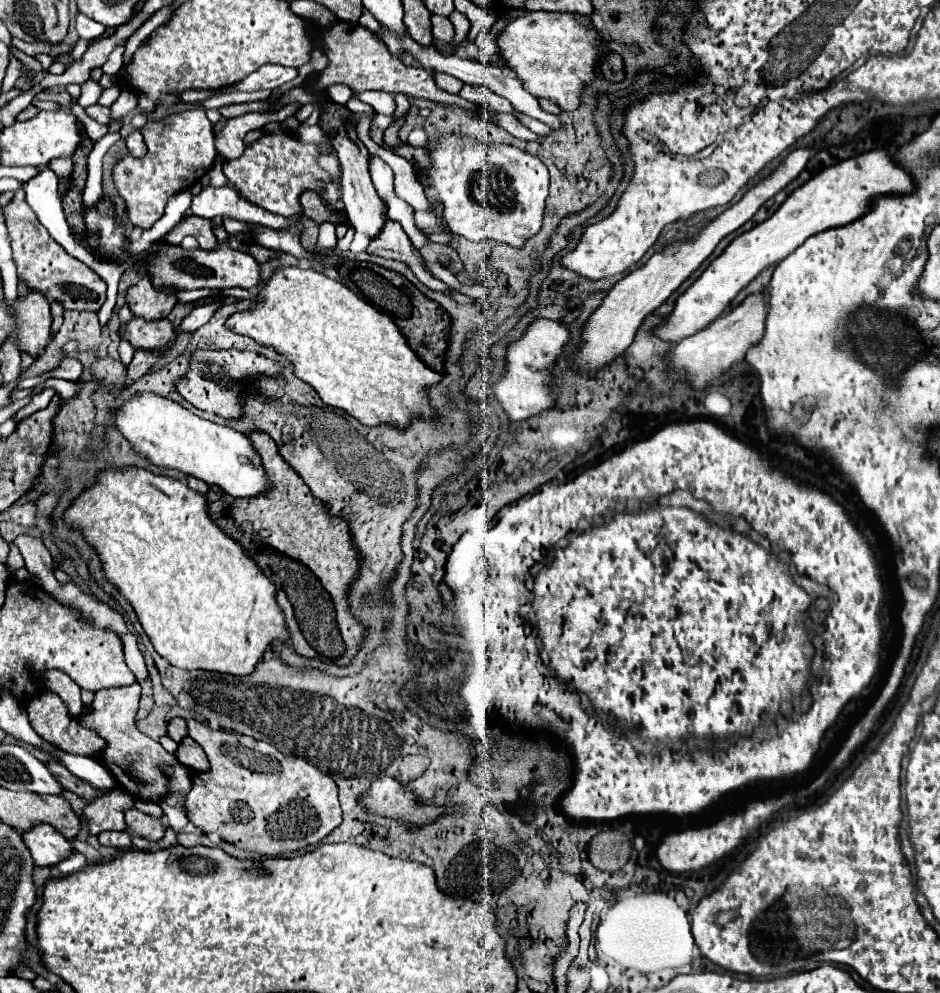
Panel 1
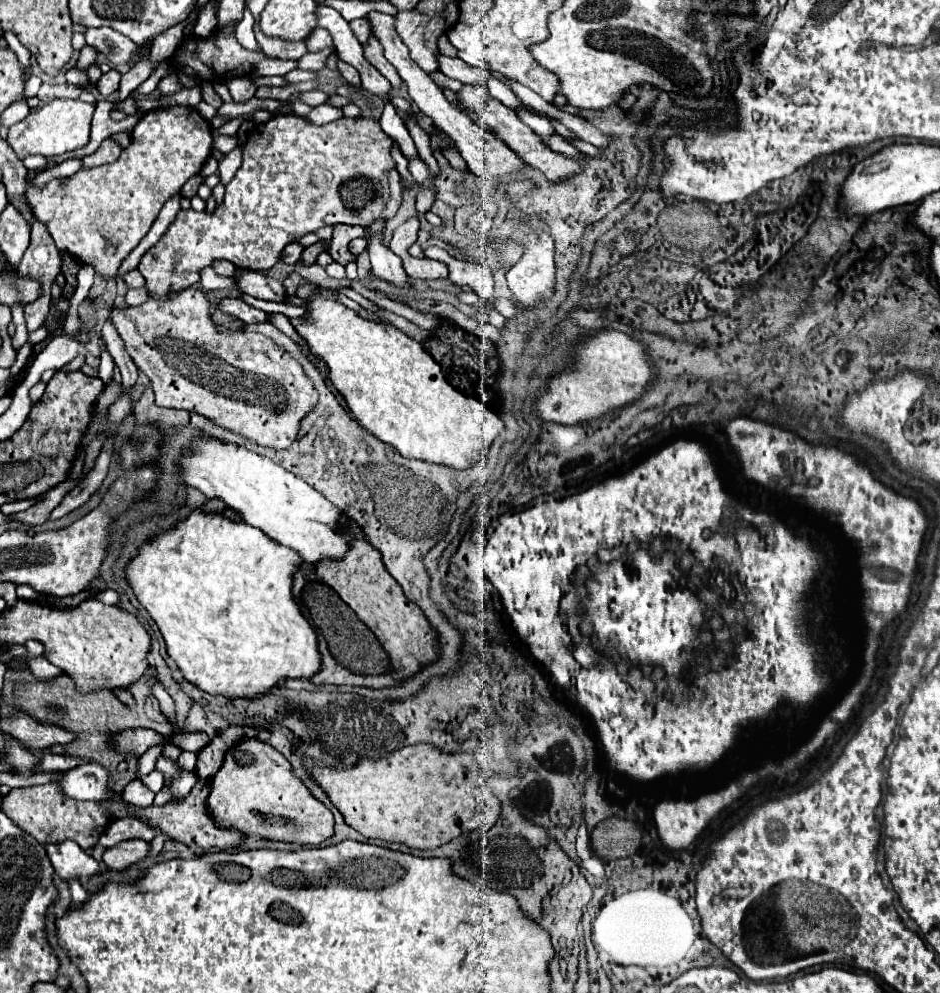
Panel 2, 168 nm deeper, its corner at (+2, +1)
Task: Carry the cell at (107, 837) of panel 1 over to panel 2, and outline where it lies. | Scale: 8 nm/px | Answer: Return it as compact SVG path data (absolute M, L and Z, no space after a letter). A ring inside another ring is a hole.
M131 839L131 841L119 843L111 849L105 849L103 863L113 871L125 871L133 863L139 863L141 859L145 859L147 853L149 853L149 843L139 841L139 839Z

